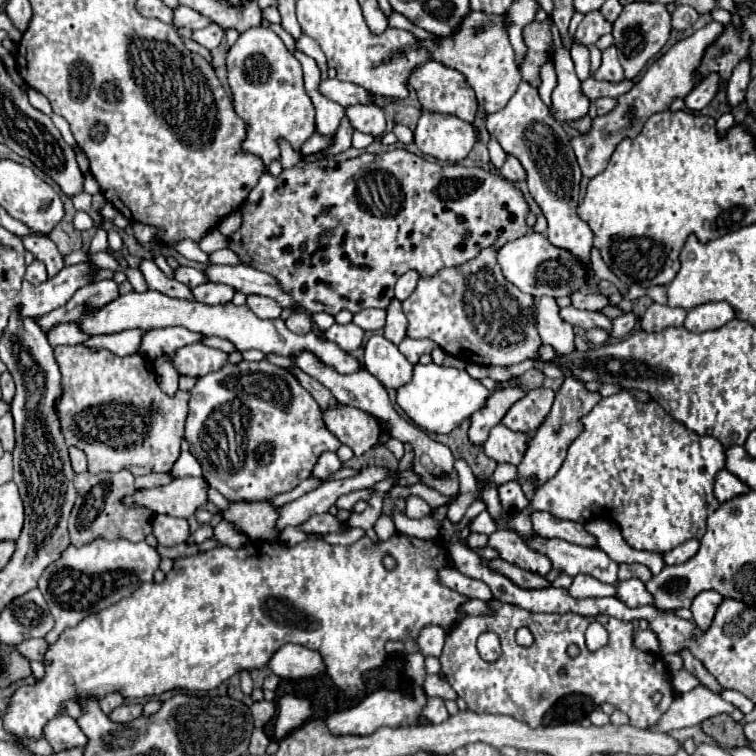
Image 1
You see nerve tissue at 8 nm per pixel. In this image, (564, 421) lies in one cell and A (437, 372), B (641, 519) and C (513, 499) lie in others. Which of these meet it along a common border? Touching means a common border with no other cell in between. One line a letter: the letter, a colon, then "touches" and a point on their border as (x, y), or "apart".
A: apart
B: touches (570, 444)
C: touches (522, 490)

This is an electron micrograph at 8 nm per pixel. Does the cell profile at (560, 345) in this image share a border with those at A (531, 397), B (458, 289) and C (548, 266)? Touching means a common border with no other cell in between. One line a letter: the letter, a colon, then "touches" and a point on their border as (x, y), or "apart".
A: apart
B: touches (535, 318)
C: touches (545, 295)

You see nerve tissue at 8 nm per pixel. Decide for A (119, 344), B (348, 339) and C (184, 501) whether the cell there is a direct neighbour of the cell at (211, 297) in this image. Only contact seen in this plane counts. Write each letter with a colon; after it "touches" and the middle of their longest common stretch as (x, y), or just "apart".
A: apart
B: apart
C: apart

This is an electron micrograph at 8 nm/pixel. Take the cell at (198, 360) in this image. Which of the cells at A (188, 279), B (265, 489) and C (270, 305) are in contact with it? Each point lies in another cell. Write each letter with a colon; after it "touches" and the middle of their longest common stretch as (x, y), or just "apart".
A: apart
B: touches (213, 370)
C: apart

